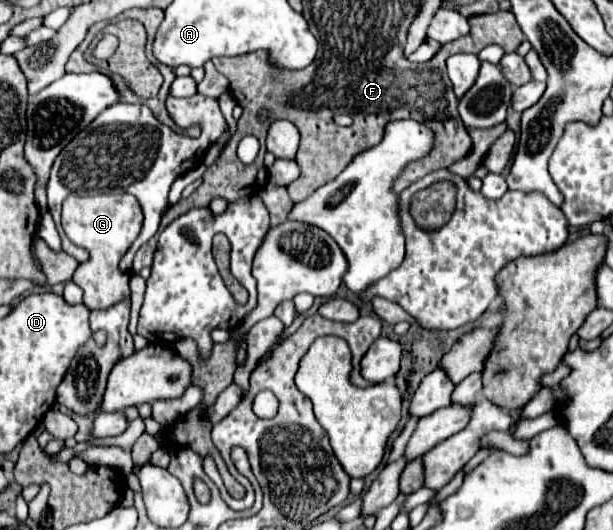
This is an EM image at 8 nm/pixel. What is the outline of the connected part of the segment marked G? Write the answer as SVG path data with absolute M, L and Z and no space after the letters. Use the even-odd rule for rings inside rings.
M124 193L98 194L98 196L68 196L66 202L62 204L61 225L66 232L66 236L70 238L70 242L74 242L76 246L82 246L84 250L90 252L90 260L80 264L74 272L74 284L78 284L83 290L83 304L86 304L90 310L100 310L100 308L108 308L112 306L112 302L120 302L124 298L130 296L130 288L128 288L128 274L118 270L118 262L120 258L126 254L126 250L130 248L130 244L136 240L140 226L142 226L142 210L140 210L139 202L134 196Z

